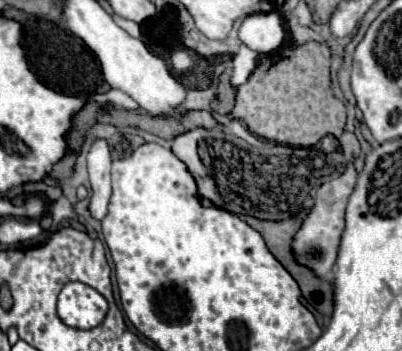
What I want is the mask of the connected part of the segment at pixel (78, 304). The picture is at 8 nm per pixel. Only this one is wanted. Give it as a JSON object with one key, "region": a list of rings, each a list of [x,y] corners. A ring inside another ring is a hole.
{"region":[[[67,282],[59,294],[57,312],[67,326],[85,330],[103,322],[107,300],[83,282]]]}

